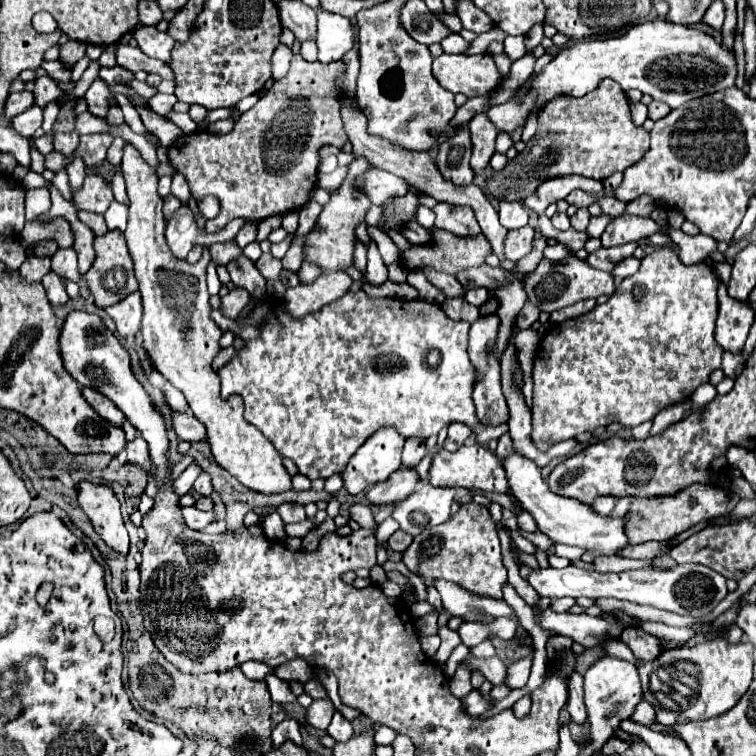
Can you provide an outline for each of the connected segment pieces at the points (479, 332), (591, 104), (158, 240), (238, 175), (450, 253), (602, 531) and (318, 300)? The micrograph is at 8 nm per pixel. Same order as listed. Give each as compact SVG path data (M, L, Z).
M481 316L477 322L471 324L469 330L469 358L473 362L473 368L477 370L477 382L473 386L473 402L477 408L477 418L485 426L497 426L509 420L509 408L501 392L501 368L499 360L493 356L493 342L497 336L497 328L499 328L497 316Z
M603 80L601 86L583 98L559 96L549 102L541 116L535 138L527 144L515 160L511 160L505 170L495 172L487 186L497 200L517 200L521 202L527 194L533 194L537 186L549 178L579 174L593 180L605 180L613 172L623 172L645 156L649 150L649 132L637 128L631 122L629 100L625 92L613 80Z
M125 144L121 162L127 194L129 194L129 224L125 230L125 242L133 258L133 270L137 274L139 292L143 298L143 348L147 350L153 366L183 392L193 416L207 428L207 440L215 462L235 476L243 486L261 494L279 494L291 490L291 476L283 466L283 460L275 446L249 422L243 420L243 402L239 396L223 400L219 394L221 378L211 368L211 360L221 350L219 338L223 332L209 318L209 292L205 284L205 268L211 262L209 248L203 248L203 256L197 264L189 264L171 254L165 242L165 216L163 200L157 194L157 174L145 164L141 154Z
M299 54L293 56L291 68L283 80L273 82L271 90L259 98L259 102L243 112L235 120L235 128L229 134L209 134L193 132L185 134L169 146L169 162L181 172L191 188L191 194L201 200L207 194L213 194L221 200L221 214L205 222L207 232L221 230L233 218L245 220L265 220L269 216L283 216L287 212L297 212L309 202L309 192L317 186L319 170L319 150L323 146L341 148L347 142L341 120L341 104L337 98L337 88L333 80L341 74L343 62L307 62Z
M435 232L431 246L413 246L401 252L403 266L413 270L421 266L433 266L447 274L457 274L459 270L485 264L485 256L491 252L491 244L485 236L457 238L449 232Z
M513 452L509 458L505 458L503 464L505 464L505 472L507 472L507 480L509 480L509 488L511 488L513 496L535 518L539 530L543 534L547 534L557 544L585 548L587 552L581 558L583 562L593 562L593 558L597 554L613 556L613 554L617 554L617 550L621 550L623 546L627 546L625 518L599 516L589 506L585 506L585 504L581 504L577 500L553 494L549 490L547 482L543 482L541 470L531 460L519 456L517 452Z
M333 272L333 274L321 274L309 286L299 284L295 288L287 288L287 292L285 292L287 312L295 318L317 312L317 310L321 310L321 306L325 306L325 304L341 298L345 292L349 292L349 286L352 283L352 278L346 272Z

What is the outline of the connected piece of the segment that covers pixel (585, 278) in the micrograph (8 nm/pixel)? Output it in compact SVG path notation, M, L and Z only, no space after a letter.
M569 256L569 258L563 258L559 262L549 262L543 258L541 264L537 266L537 270L531 276L527 276L525 290L527 290L529 300L539 310L553 312L553 310L561 310L565 306L571 306L579 300L599 298L601 294L611 296L615 292L615 284L613 284L613 276L609 272L595 270L595 268L587 266L587 262L579 260L577 256Z

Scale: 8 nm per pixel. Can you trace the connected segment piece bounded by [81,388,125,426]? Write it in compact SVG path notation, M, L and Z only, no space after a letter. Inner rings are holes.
M83 388L81 390L83 398L89 402L89 406L107 422L121 426L125 420L125 414L121 414L121 410L117 410L117 406L113 406L113 402L109 402L109 398L105 398L101 392L93 390L93 388Z

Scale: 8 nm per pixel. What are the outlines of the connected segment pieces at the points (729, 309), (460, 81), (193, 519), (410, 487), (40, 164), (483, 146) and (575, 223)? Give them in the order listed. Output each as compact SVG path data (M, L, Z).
M721 282L721 286L719 286L719 316L717 316L717 326L715 326L715 340L721 344L723 350L729 350L729 352L735 352L735 354L743 350L743 344L747 340L747 334L749 334L749 328L753 324L753 314L755 314L755 310L749 306L749 302L747 300L745 302L737 302L735 298L729 298L727 288Z
M488 53L459 56L441 54L433 60L433 76L445 90L465 94L467 98L483 96L501 82L493 56Z
M191 506L191 508L183 508L181 516L183 516L185 526L191 526L191 530L203 530L209 524L213 524L213 510L201 512L195 506Z
M397 470L393 472L385 482L371 486L365 494L371 506L383 506L383 504L397 504L405 500L417 486L419 476L415 470Z
M29 138L29 142L31 142L31 166L30 169L42 174L44 171L44 156L35 148L34 139Z
M475 114L469 122L469 132L471 132L471 144L473 144L473 156L471 156L471 168L475 176L483 174L485 166L489 164L493 152L495 152L495 138L497 130L489 122L485 114Z
M579 208L577 210L577 214L575 216L571 216L571 226L575 228L575 230L579 230L579 232L583 232L585 228L587 228L587 224L589 224L589 212L587 212L587 208Z

